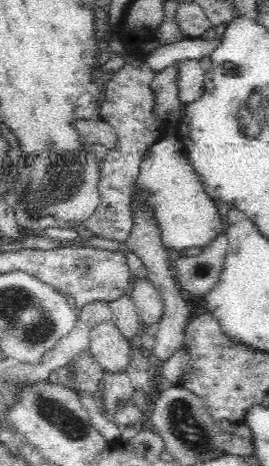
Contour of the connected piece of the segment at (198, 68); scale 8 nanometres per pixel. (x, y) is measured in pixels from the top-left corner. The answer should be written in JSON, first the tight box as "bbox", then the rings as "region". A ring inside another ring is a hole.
{"bbox":[173,59,206,103],"region":[[[185,59],[177,61],[173,67],[177,68],[178,98],[181,103],[193,103],[204,93],[204,79],[206,68],[200,60]]]}

